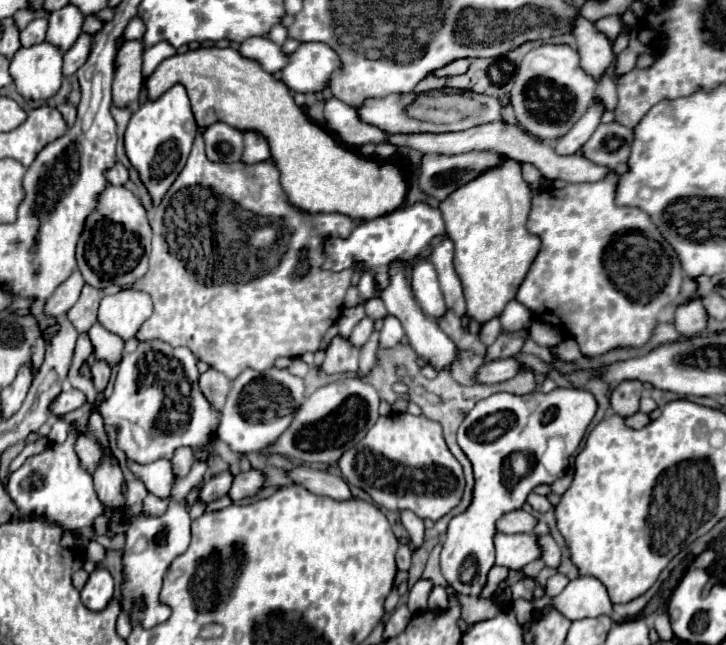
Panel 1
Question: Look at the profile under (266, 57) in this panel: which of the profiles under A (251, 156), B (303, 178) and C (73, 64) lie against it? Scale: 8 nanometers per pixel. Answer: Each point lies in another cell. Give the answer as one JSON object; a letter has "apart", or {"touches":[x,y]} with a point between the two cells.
{"A":"apart","B":{"touches":[255,61]},"C":"apart"}

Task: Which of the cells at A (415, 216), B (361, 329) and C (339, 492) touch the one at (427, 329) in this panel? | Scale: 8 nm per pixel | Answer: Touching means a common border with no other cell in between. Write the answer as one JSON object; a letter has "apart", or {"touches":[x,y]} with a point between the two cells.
{"A":{"touches":[387,271]},"B":"apart","C":"apart"}

